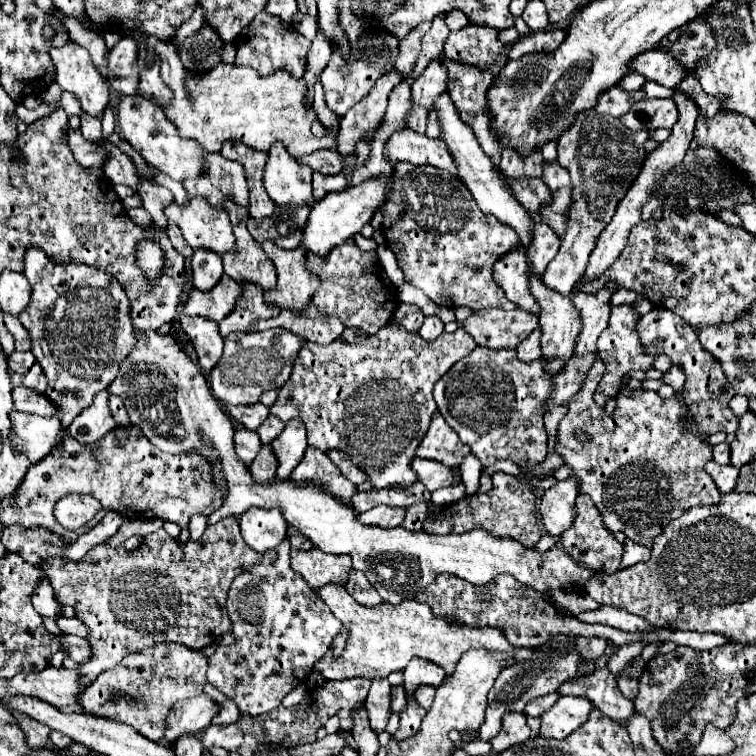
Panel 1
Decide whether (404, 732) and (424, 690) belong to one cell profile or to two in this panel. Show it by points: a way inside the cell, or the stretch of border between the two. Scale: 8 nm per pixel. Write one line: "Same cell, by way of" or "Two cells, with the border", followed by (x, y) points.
Two cells, with the border (411, 696), (421, 707), (423, 707), (423, 709), (427, 710)

